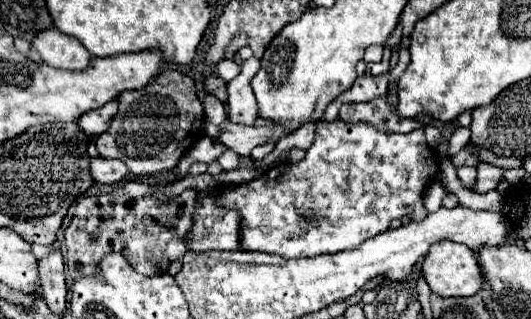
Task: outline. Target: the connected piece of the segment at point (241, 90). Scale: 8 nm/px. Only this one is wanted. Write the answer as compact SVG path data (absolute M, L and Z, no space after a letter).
M256 57L242 63L242 73L228 83L228 119L240 125L254 125L258 119L258 105L250 87L250 79L258 73L260 61Z

